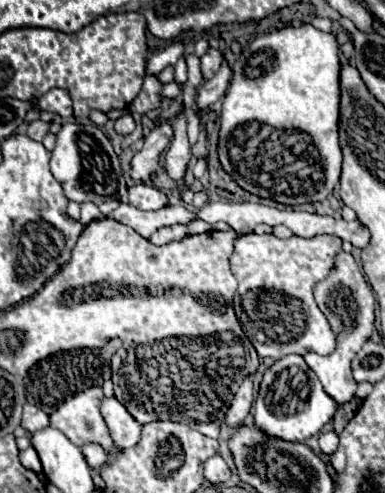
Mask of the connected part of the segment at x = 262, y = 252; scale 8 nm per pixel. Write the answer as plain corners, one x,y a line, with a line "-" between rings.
248,233
236,241
234,253
230,257
232,273
238,279
240,305
236,307
236,315
246,337
250,339
250,343
254,345
260,357
280,359
290,353
304,355
308,351
314,351
318,355
328,355
336,349
336,335
332,333
328,319
316,305
314,285
328,277
328,273
334,269
334,257
340,251
342,251
342,239
336,235
320,235
310,239
292,235
288,239
278,239
276,235

